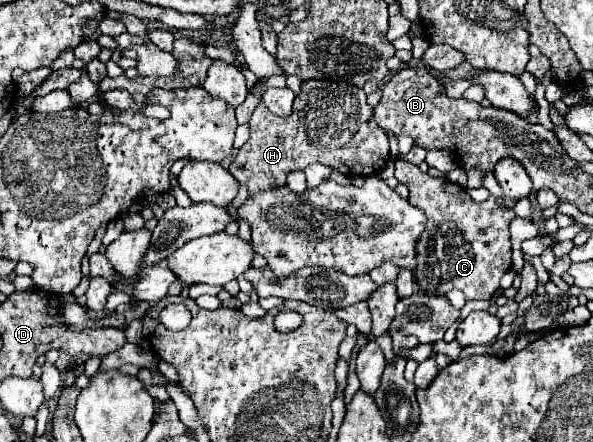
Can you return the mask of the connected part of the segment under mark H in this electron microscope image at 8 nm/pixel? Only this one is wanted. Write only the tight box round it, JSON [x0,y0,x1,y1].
[229,80,389,194]

